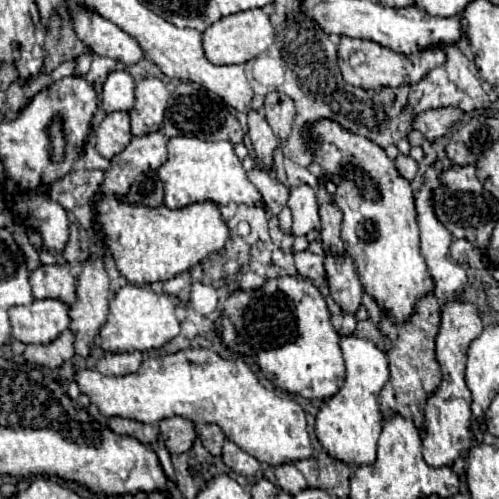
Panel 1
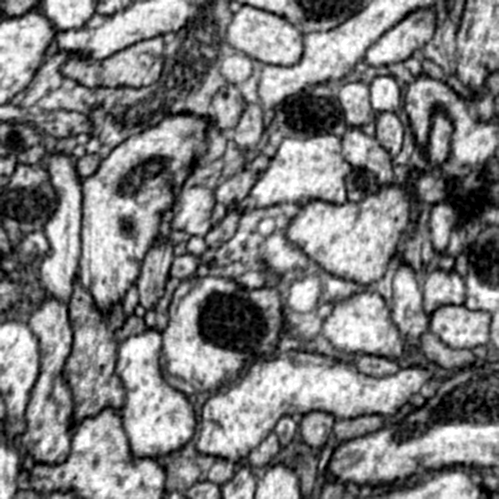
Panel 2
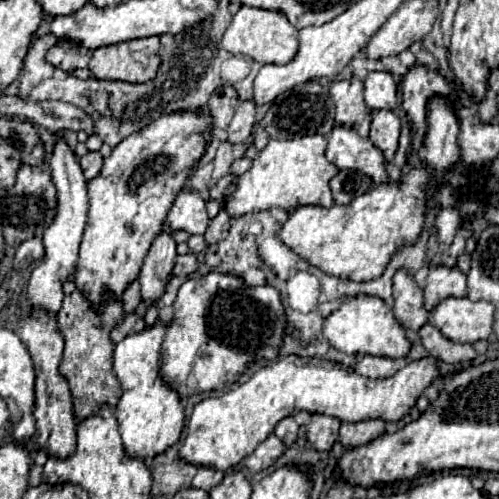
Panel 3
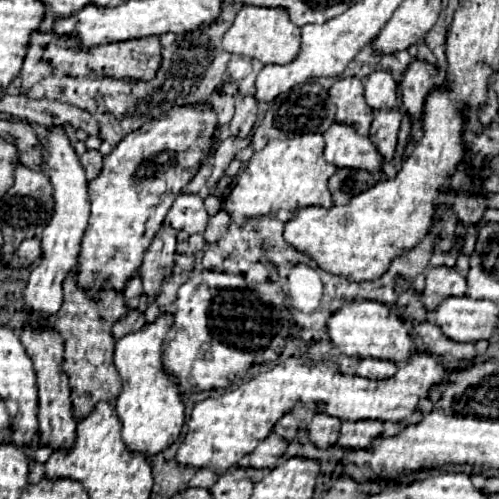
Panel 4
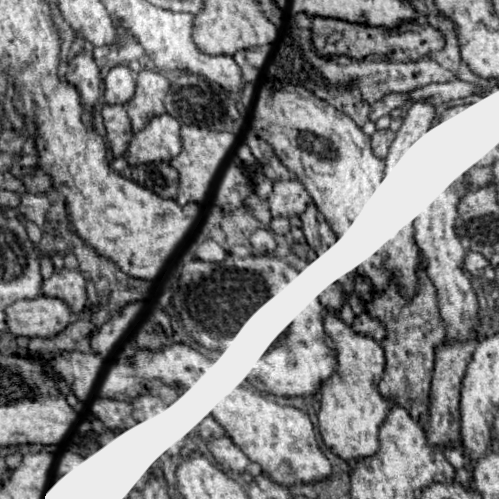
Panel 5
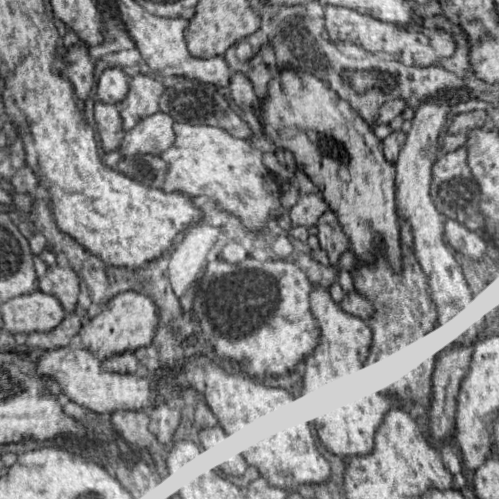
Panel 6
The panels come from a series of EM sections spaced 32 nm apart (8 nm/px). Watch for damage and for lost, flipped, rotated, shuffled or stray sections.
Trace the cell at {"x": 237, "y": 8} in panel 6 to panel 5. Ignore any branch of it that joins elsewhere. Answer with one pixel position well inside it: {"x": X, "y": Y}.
{"x": 230, "y": 22}

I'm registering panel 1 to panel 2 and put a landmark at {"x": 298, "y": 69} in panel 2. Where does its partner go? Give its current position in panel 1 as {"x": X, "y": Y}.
{"x": 207, "y": 66}

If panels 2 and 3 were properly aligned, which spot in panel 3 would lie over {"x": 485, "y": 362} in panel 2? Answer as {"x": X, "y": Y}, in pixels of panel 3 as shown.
{"x": 486, "y": 358}

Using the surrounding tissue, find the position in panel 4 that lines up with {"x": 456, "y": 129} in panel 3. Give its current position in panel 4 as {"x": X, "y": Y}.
{"x": 456, "y": 129}

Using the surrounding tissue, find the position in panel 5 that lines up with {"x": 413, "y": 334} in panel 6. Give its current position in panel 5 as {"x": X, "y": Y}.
{"x": 423, "y": 349}

